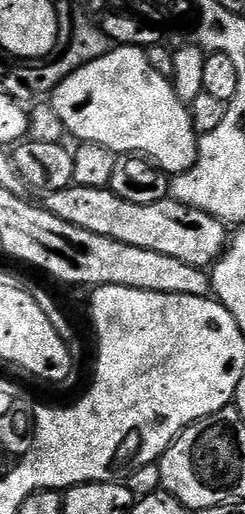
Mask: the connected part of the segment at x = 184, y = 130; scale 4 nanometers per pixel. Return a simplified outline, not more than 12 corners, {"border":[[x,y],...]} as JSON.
{"border":[[116,46],[50,94],[65,133],[190,170],[189,105],[143,47]]}

